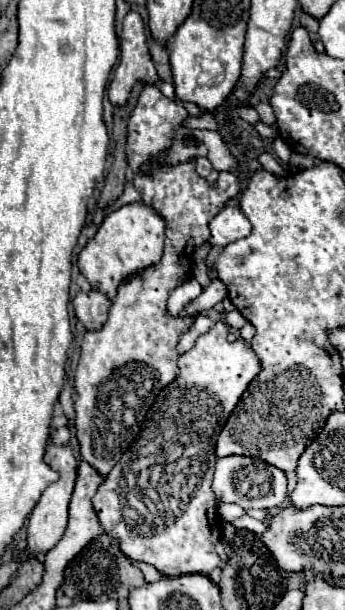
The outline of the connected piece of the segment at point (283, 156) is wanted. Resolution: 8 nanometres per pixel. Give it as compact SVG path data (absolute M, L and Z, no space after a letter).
M277 137L274 140L274 151L282 163L288 164L292 150L290 150L290 146L288 146L288 144L286 144L282 138Z

